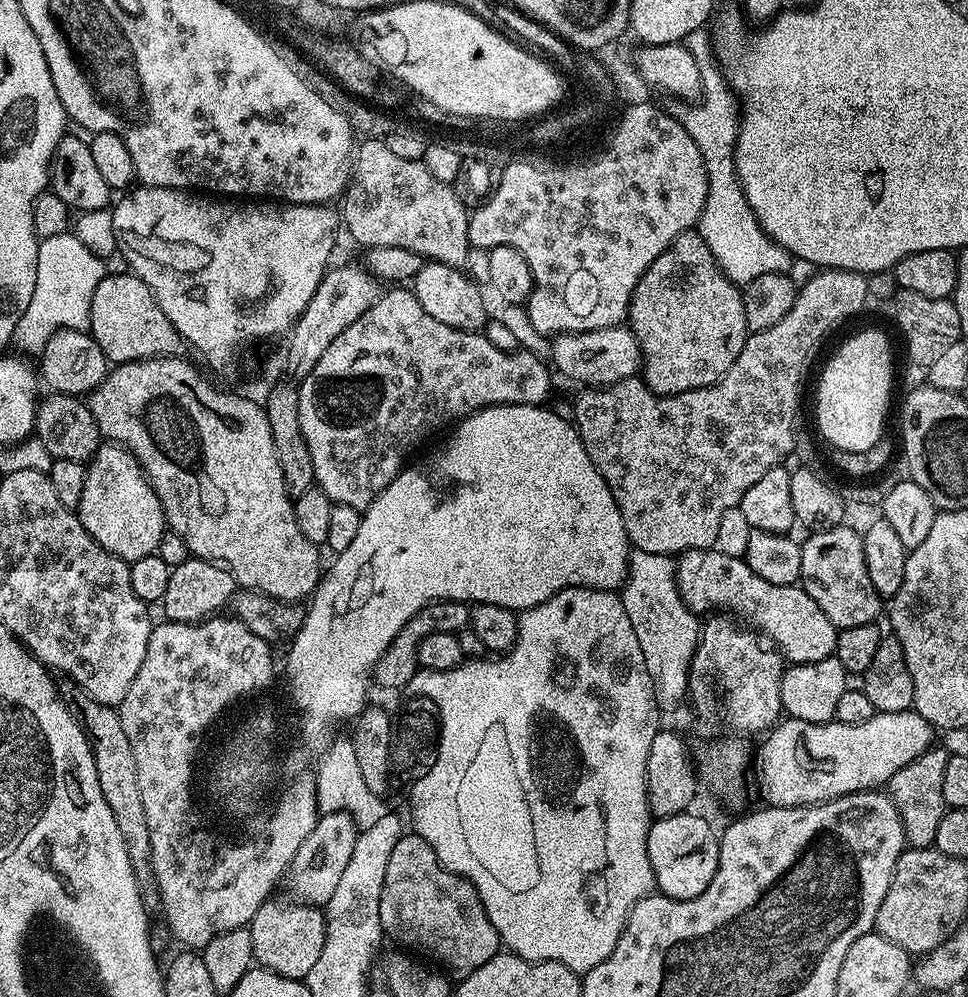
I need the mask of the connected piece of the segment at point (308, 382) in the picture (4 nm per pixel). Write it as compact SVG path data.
M400 286L393 288L396 289L393 292L385 291L380 295L374 302L374 306L370 306L370 310L366 310L366 314L362 314L362 318L358 318L358 322L346 326L346 330L342 330L342 334L338 334L338 338L334 338L334 342L330 342L326 354L322 354L322 358L318 358L318 366L314 366L314 370L310 370L310 374L306 374L306 378L299 381L298 384L300 394L298 418L302 422L302 434L306 437L306 446L310 446L310 458L314 461L314 484L331 498L333 505L341 504L359 510L369 508L374 502L374 498L378 498L378 494L382 494L382 490L386 490L386 486L390 486L393 478L409 463L410 457L408 455L431 432L436 432L439 428L444 427L447 429L466 419L470 414L495 404L543 405L547 401L544 399L552 392L553 373L550 371L549 365L545 361L544 365L534 353L525 352L525 350L517 352L498 350L498 347L488 342L486 336L480 332L458 330L454 326L446 326L446 322L438 322L438 318L430 318L430 314L426 314L426 310L422 310L422 302L418 302L415 291L403 292L400 289L403 287Z

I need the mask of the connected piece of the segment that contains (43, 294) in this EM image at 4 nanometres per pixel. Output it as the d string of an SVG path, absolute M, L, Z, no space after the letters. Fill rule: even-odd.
M69 230L54 234L54 238L40 240L34 298L30 298L26 314L22 314L18 326L14 328L13 345L21 353L39 354L58 330L87 329L90 322L90 302L94 298L94 290L98 290L98 282L102 282L104 275L105 261L88 250L76 237L75 231Z

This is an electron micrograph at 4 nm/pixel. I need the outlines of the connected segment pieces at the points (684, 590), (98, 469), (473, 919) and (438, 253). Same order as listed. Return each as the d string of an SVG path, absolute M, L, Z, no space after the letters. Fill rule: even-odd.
M715 547L681 552L675 566L677 588L686 606L695 614L712 614L717 610L731 614L737 621L751 626L761 637L767 638L789 665L822 662L835 653L838 629L834 622L830 622L830 618L826 618L826 614L822 614L818 602L814 602L814 598L810 598L810 594L806 594L803 587L796 584L774 586L774 582L758 578L758 574L754 574L754 570L750 570L748 563L741 557L722 554Z
M111 442L101 443L87 465L86 487L82 489L82 502L78 509L78 515L82 526L110 554L126 561L134 561L138 558L146 558L155 553L158 542L166 531L164 511L158 502L158 494L148 484L148 478L144 474L144 468L134 458L130 449L120 444Z
M405 834L394 845L390 863L386 865L386 882L382 882L382 898L378 902L378 914L380 931L387 939L389 936L394 943L401 944L404 947L401 949L411 950L413 953L421 952L416 954L437 960L441 964L439 965L441 969L449 968L444 970L449 973L457 972L457 977L460 978L478 970L478 966L482 966L485 962L490 962L490 958L497 956L502 948L498 930L494 930L472 881L441 866L438 854L434 854L430 842L415 834Z
M368 138L363 143L361 148L359 145L355 149L352 175L342 197L342 224L346 232L348 228L364 250L401 248L424 257L425 261L463 269L468 262L468 251L473 247L468 237L470 208L460 201L457 189L446 182L438 182L438 178L426 170L423 160L397 158L384 145L383 139Z

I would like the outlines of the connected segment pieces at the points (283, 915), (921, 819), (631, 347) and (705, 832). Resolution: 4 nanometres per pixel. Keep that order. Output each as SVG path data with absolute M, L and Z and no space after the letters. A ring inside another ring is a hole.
M269 898L254 914L251 922L254 942L255 963L269 968L274 974L291 980L304 980L322 955L322 942L326 942L324 912L311 904L279 904L276 898Z
M930 747L914 758L914 762L902 766L902 770L898 770L898 774L894 774L886 785L886 791L902 818L905 841L913 848L931 848L935 845L938 822L942 822L946 811L942 798L942 774L946 770L949 755L949 749Z
M617 326L589 332L564 332L551 341L550 364L557 373L579 386L607 386L631 380L641 371L640 347L631 327Z
M689 810L673 816L662 816L653 819L648 828L646 850L650 854L656 888L675 900L698 898L698 894L710 886L710 878L714 878L718 870L720 838L717 829L712 829L706 817L695 816L694 813Z

